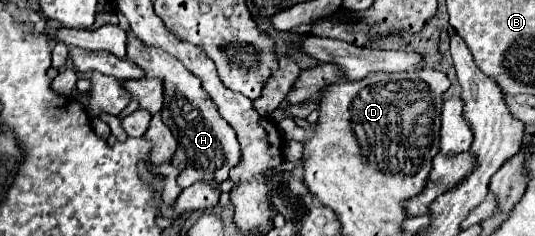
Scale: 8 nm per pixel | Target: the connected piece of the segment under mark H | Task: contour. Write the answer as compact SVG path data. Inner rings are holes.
M127 31L127 59L133 59L147 77L161 77L165 81L165 105L163 105L163 121L175 133L177 151L173 155L175 163L185 161L185 169L179 175L179 185L189 187L195 181L203 179L229 179L231 167L235 167L241 159L241 149L233 127L219 115L213 99L201 87L201 81L183 67L179 59L167 55L157 47L147 47L133 31ZM211 165L219 165L211 173Z

